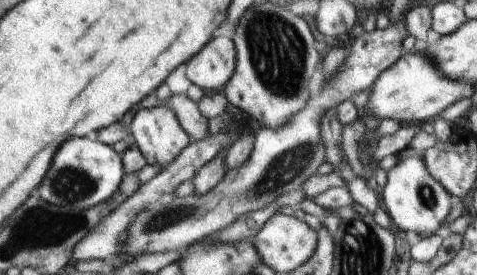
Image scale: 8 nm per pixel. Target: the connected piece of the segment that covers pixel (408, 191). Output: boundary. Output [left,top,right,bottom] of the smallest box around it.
[380,147,451,236]

